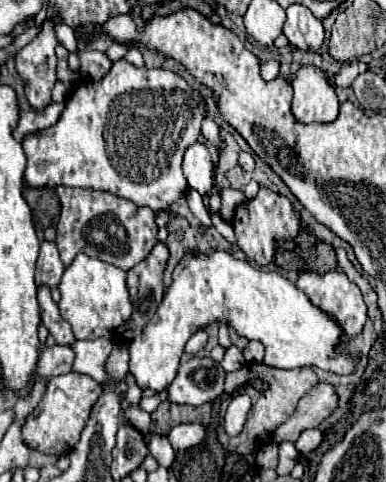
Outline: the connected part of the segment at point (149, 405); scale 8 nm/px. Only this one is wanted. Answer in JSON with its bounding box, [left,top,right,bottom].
[141,390,167,412]

